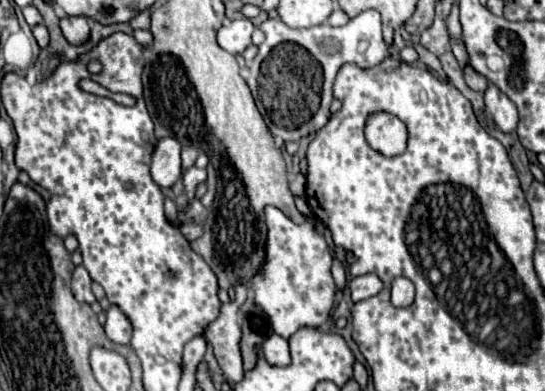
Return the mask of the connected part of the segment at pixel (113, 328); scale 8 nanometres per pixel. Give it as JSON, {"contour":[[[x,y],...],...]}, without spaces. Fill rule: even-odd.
{"contour":[[[111,305],[107,309],[105,333],[115,343],[129,343],[131,341],[131,333],[133,333],[131,331],[131,321],[129,321],[129,317],[117,305]]]}

